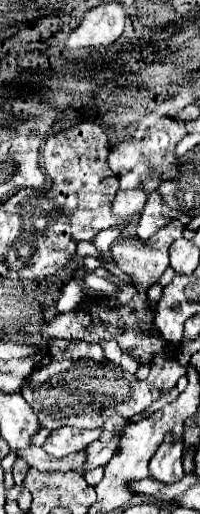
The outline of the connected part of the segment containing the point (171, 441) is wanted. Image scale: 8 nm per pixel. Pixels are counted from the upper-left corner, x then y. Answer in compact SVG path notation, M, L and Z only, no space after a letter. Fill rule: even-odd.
M166 434L166 436L168 440L160 444L160 448L150 460L150 476L154 480L172 484L184 476L184 470L182 470L184 442L182 438L174 438L172 434Z

